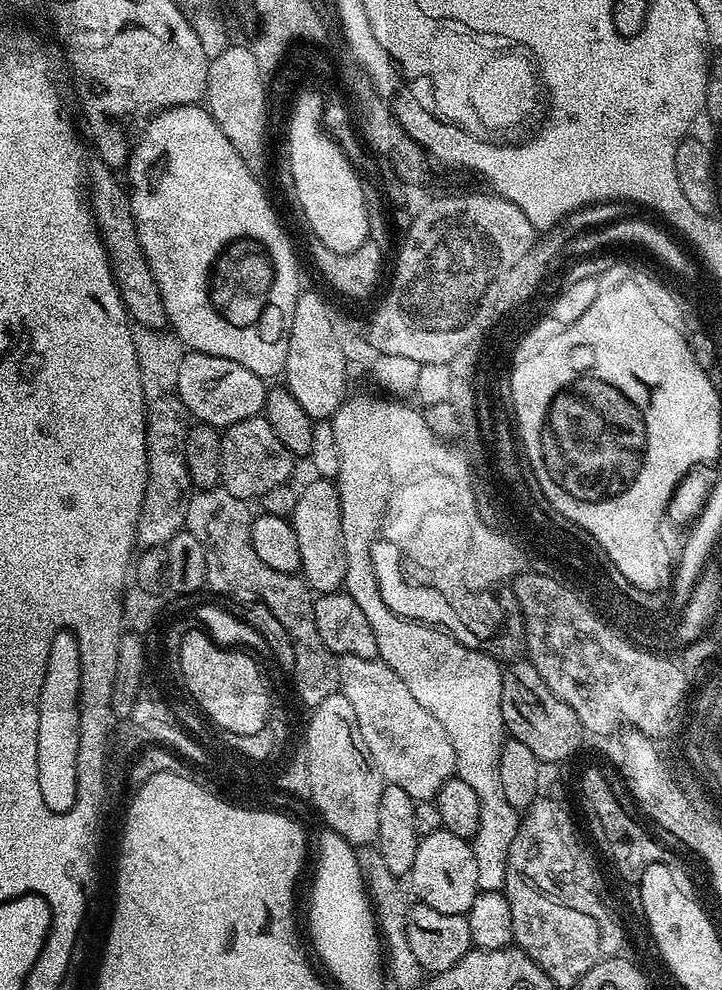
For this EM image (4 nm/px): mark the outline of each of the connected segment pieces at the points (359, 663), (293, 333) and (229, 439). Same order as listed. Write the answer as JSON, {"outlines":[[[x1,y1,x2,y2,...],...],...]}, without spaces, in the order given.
{"outlines":[[[341,656,338,663,340,692,350,701,350,706,354,706,362,742,377,772,387,783,402,786,412,800,435,801,436,792,445,781,453,779,456,770,454,748,442,722,438,722,438,718,406,690,406,682,379,659]],[[301,291,290,330,288,360,284,364,288,391,294,394,294,398,298,398,302,410,306,410,313,422,324,422,335,416,346,399,344,387,348,384,350,364,334,338,330,322,332,311,325,297,320,297,316,292]],[[263,415,251,416,237,424,223,429,222,442,222,474,220,484,234,498,245,502,259,501,268,490,289,483,293,478,297,461,290,450,278,442,278,434,270,426]]]}

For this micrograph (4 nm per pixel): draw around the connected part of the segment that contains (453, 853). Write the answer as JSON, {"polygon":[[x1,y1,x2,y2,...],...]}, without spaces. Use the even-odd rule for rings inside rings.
{"polygon":[[443,830,419,837,414,854,414,866,410,873,411,891,416,891,415,899,426,906,434,906,434,910,442,910,442,914,467,914,474,902,478,886,478,862,474,862,474,850,471,843,458,834,450,834]]}

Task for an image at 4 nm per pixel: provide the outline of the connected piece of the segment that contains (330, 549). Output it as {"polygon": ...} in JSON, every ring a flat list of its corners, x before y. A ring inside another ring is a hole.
{"polygon":[[312,478,305,488,299,489,297,505,294,506,290,523,298,538,300,551,300,572,313,593,338,592,344,587,346,578,346,550,342,542,342,506,340,505,340,489,331,479]]}

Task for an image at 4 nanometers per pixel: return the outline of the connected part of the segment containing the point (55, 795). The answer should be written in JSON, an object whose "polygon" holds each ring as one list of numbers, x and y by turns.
{"polygon":[[70,630,59,632,54,638,54,642,50,646,50,654,48,655,48,665,46,666,46,674,42,682,42,694,38,702,38,790,42,794,42,802,46,802,46,806,51,812,58,812,61,814,71,813,74,809,74,798,77,793,77,759,78,754,82,750,80,744,80,727,82,721,80,718,80,687,82,686,82,666,80,665,80,647,76,641,76,635]]}

